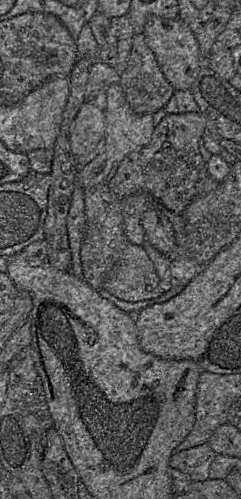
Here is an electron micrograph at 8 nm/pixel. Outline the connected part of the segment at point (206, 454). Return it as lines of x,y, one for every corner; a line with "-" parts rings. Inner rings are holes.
209,442
174,453
169,460
169,467
188,475
193,482
208,479
210,465
216,452

